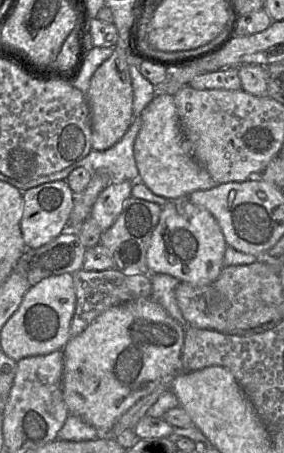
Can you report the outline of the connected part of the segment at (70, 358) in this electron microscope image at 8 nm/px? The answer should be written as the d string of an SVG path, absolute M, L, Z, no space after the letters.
M152 297L138 298L114 306L96 317L63 350L62 390L69 414L74 414L97 429L100 436L110 434L117 420L139 399L150 394L164 379L180 372L185 329Z

